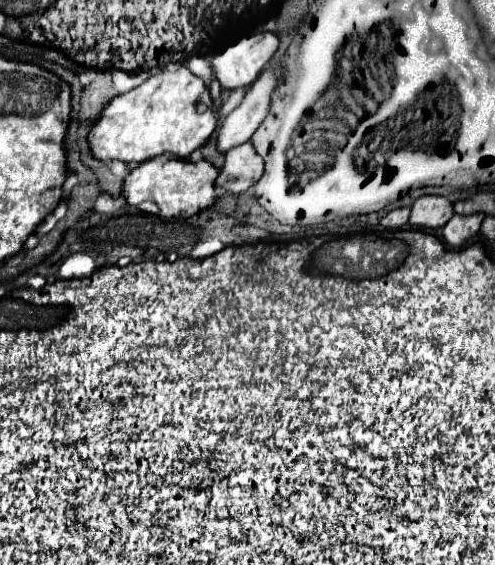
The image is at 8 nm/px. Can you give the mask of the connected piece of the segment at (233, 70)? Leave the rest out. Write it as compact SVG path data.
M256 33L230 45L224 53L210 59L210 69L222 89L238 89L252 85L262 73L264 65L278 49L274 33Z

